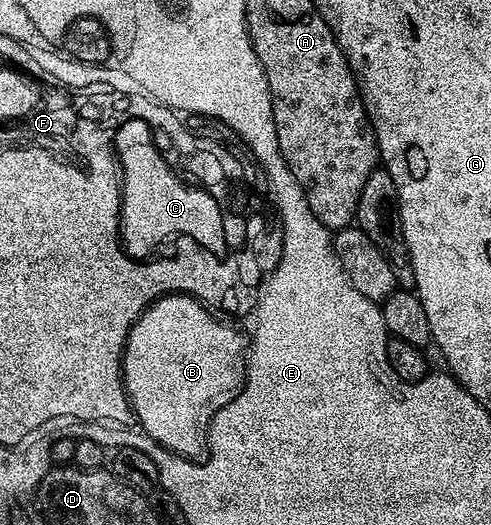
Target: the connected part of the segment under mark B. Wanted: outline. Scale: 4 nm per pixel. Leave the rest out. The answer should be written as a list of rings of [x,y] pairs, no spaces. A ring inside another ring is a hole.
[[[163,295],[162,298],[156,299],[143,311],[142,316],[135,322],[134,327],[130,330],[127,338],[126,348],[123,354],[123,385],[127,388],[127,398],[131,402],[134,421],[137,423],[138,429],[144,430],[153,440],[157,440],[159,446],[163,446],[163,440],[173,440],[169,434],[171,432],[183,432],[183,422],[185,420],[199,420],[199,422],[211,422],[209,420],[209,402],[223,402],[228,405],[227,398],[232,398],[231,394],[235,394],[235,390],[245,384],[247,379],[247,355],[245,353],[245,345],[235,338],[235,334],[231,334],[231,324],[226,321],[218,322],[216,315],[209,311],[199,301],[194,298],[181,298],[178,295]],[[231,358],[235,358],[235,362],[239,362],[237,366],[227,366],[227,362],[231,362]]]

